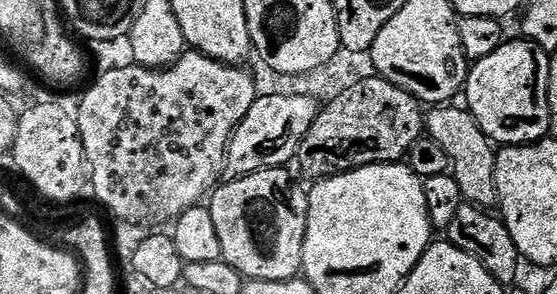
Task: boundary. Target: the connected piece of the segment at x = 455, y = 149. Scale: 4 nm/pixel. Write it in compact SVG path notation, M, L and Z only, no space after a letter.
M457 105L435 106L424 119L427 134L436 139L440 147L447 152L451 172L460 186L465 202L490 209L497 204L498 193L495 190L495 159L497 152L493 142L484 135L469 110Z

